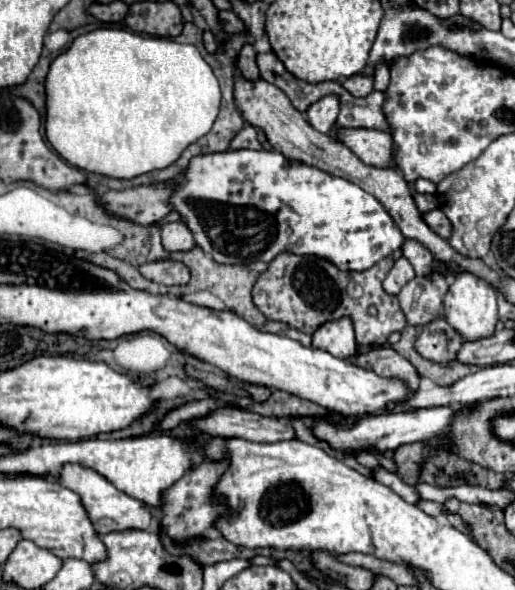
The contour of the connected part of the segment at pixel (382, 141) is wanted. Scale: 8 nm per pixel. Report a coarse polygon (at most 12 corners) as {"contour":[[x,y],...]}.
{"contour":[[338,129],[336,139],[368,165],[394,167],[390,133]]}

